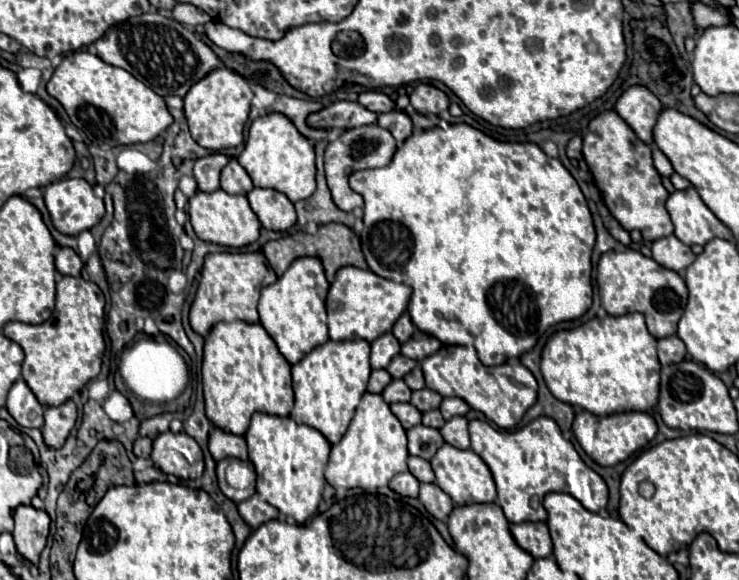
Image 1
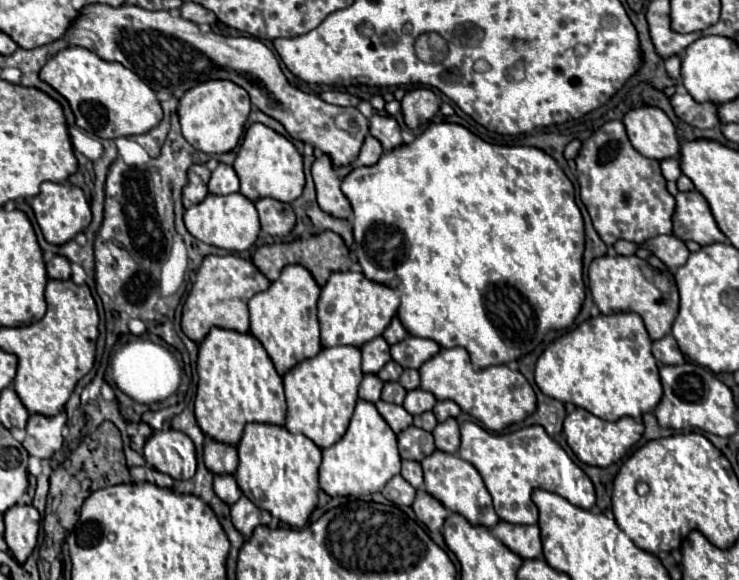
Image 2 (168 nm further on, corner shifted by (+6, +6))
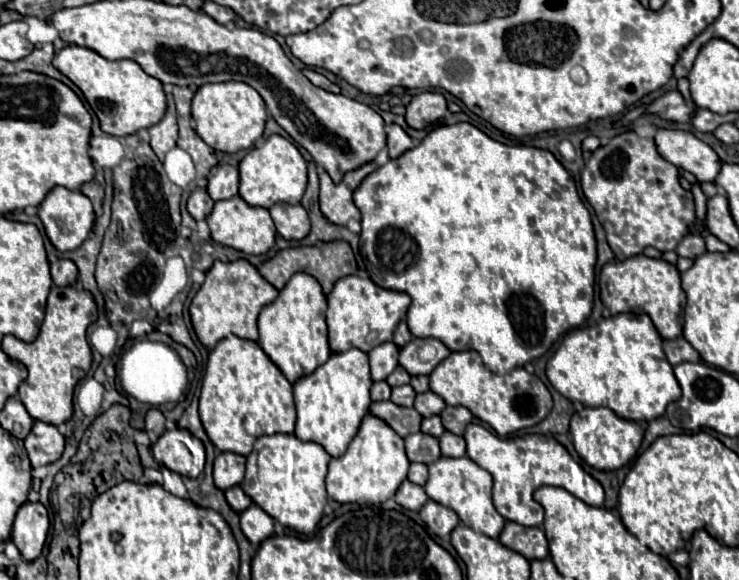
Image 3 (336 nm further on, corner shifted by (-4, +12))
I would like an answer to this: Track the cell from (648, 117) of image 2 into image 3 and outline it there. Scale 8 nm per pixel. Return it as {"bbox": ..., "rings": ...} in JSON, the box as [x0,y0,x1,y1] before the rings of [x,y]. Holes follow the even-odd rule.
{"bbox":[654,130,722,182],"rings":[[[660,130],[654,140],[668,162],[692,172],[698,182],[716,182],[722,162],[718,154],[694,134],[682,130]]]}

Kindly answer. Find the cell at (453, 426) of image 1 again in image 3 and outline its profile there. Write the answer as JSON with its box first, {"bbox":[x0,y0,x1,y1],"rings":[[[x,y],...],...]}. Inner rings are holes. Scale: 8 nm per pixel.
{"bbox":[440,432,466,458],"rings":[[[444,432],[440,438],[440,452],[446,458],[462,458],[466,456],[466,448],[464,448],[464,438],[462,436],[452,436],[450,432]]]}

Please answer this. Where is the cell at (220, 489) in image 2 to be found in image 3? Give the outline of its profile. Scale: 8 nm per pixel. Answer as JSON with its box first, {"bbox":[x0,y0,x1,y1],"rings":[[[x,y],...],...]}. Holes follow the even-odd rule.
{"bbox":[226,486,252,514],"rings":[[[234,486],[234,488],[226,490],[226,500],[228,500],[230,508],[236,514],[242,514],[244,510],[248,510],[252,506],[252,500],[248,500],[248,496],[244,496],[244,492],[242,492],[240,486]]]}

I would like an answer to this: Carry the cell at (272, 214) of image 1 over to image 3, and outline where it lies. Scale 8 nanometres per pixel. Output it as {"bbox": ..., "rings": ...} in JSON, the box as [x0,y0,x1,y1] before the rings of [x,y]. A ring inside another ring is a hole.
{"bbox":[270,204,310,240],"rings":[[[276,204],[276,206],[270,208],[270,216],[272,216],[274,224],[276,224],[278,234],[284,240],[302,240],[310,232],[308,214],[300,204],[298,206]]]}

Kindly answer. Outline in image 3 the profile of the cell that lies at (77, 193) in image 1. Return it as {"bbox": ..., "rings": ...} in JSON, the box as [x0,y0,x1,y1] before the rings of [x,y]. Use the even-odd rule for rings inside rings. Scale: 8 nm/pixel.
{"bbox":[38,186,94,252],"rings":[[[56,186],[54,190],[50,190],[46,200],[38,208],[38,216],[44,224],[48,240],[60,252],[76,250],[88,238],[88,234],[92,230],[92,224],[94,224],[92,202],[82,192],[72,192],[72,190],[66,190],[62,186]]]}

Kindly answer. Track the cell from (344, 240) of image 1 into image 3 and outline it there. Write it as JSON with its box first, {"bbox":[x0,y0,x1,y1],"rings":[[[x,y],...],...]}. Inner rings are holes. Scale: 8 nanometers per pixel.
{"bbox":[258,242,356,294],"rings":[[[328,242],[324,244],[322,248],[316,248],[316,246],[302,246],[302,248],[288,248],[288,250],[280,250],[274,258],[266,260],[258,272],[262,274],[262,278],[266,278],[276,290],[282,290],[286,286],[286,282],[296,274],[296,272],[306,272],[310,276],[314,276],[320,286],[322,286],[322,292],[324,294],[330,294],[332,286],[344,278],[344,276],[350,276],[350,274],[356,274],[356,260],[354,260],[354,254],[352,254],[352,248],[348,242]]]}

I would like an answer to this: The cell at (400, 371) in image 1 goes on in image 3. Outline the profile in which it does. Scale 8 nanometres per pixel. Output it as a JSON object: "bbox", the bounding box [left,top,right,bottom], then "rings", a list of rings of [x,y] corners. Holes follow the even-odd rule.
{"bbox":[386,368,410,388],"rings":[[[396,368],[388,378],[386,378],[386,382],[394,388],[394,386],[402,386],[402,384],[408,384],[410,382],[410,374],[408,372],[404,372],[404,368]]]}

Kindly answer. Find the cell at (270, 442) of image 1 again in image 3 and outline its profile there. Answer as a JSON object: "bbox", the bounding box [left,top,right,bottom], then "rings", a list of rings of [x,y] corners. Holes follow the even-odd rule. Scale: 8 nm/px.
{"bbox":[242,434,330,534],"rings":[[[272,434],[272,436],[260,436],[254,442],[254,448],[250,456],[246,458],[246,476],[242,482],[242,490],[246,496],[252,498],[252,502],[262,508],[268,516],[276,518],[284,528],[296,530],[298,534],[312,534],[314,528],[318,526],[328,494],[324,486],[326,478],[326,468],[330,462],[330,454],[314,442],[302,442],[294,434]]]}

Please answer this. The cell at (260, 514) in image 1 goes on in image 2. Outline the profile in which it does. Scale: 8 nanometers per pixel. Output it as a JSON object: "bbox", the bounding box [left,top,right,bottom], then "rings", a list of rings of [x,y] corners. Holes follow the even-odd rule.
{"bbox":[230,496,268,538],"rings":[[[242,496],[238,502],[234,502],[230,506],[230,514],[232,514],[232,522],[236,526],[236,530],[244,536],[250,538],[250,534],[254,532],[256,526],[260,524],[268,524],[268,510],[258,508],[250,498]]]}

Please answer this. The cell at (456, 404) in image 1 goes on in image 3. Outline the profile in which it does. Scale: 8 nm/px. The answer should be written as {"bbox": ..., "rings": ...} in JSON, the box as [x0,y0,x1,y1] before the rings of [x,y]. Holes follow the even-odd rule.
{"bbox":[440,406,472,436],"rings":[[[446,406],[444,412],[440,414],[442,418],[442,424],[448,432],[456,434],[456,436],[462,436],[464,434],[464,428],[472,422],[472,412],[464,406]]]}

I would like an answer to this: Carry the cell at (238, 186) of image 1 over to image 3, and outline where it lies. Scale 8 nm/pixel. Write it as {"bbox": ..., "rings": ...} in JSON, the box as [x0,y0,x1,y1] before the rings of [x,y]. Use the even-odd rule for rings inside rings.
{"bbox":[208,164,240,202],"rings":[[[220,164],[216,174],[208,180],[208,194],[214,202],[218,200],[228,200],[232,196],[238,194],[238,184],[240,184],[240,176],[238,176],[238,168],[230,166],[230,164]]]}

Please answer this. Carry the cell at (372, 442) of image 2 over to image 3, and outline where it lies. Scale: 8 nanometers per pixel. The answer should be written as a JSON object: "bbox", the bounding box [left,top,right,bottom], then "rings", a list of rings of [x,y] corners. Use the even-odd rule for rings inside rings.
{"bbox":[326,414,410,504],"rings":[[[368,414],[344,456],[330,460],[326,490],[338,504],[382,504],[384,500],[390,500],[398,486],[406,480],[408,466],[410,462],[404,452],[404,440],[396,436],[396,432],[392,432],[384,420],[376,420],[376,416]]]}

